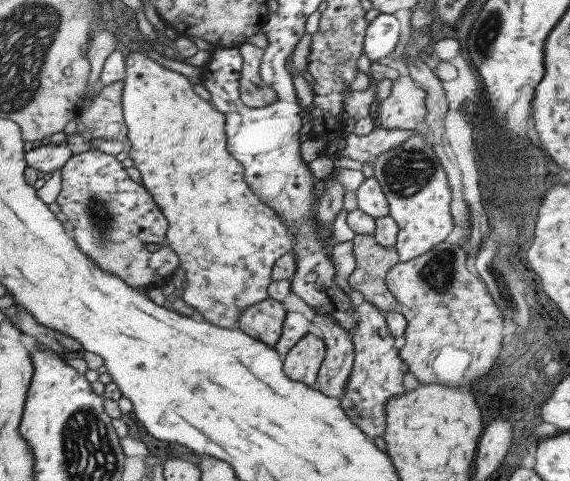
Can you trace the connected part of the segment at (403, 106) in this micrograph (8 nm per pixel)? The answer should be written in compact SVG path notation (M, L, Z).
M399 75L391 81L390 93L379 102L377 116L380 129L413 130L423 126L427 114L425 92L409 76Z

